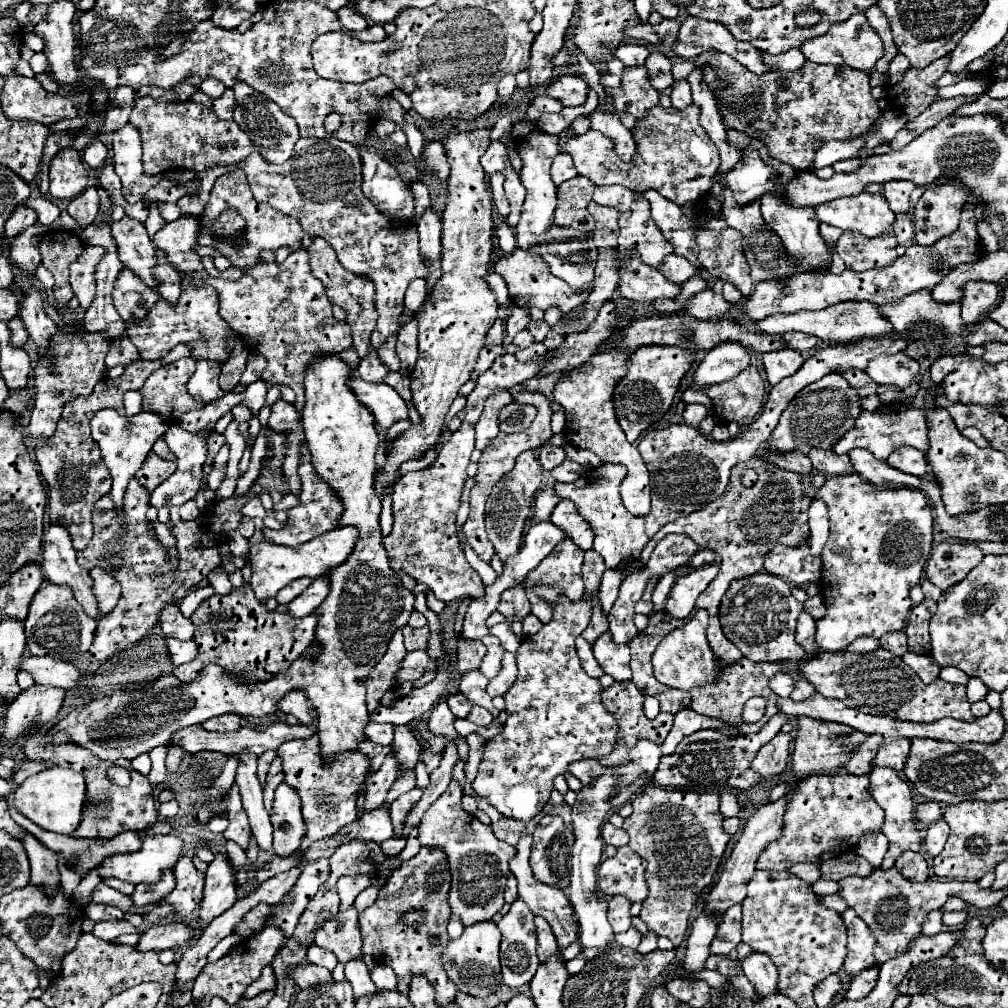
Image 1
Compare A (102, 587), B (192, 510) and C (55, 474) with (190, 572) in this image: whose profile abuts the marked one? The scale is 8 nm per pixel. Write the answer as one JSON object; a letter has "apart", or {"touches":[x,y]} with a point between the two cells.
{"A":{"touches":[118,583]},"B":{"touches":[185,521]},"C":{"touches":[91,523]}}

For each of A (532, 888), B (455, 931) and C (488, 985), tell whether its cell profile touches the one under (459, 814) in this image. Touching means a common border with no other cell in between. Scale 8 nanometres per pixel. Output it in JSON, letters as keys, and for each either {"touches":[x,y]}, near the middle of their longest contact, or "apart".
{"A":{"touches":[512,858]},"B":{"touches":[459,918]},"C":{"touches":[477,923]}}

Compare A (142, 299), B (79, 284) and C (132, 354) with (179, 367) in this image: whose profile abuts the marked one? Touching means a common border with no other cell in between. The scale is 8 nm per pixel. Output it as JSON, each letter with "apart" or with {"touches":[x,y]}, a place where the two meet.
{"A":"apart","B":"apart","C":"apart"}

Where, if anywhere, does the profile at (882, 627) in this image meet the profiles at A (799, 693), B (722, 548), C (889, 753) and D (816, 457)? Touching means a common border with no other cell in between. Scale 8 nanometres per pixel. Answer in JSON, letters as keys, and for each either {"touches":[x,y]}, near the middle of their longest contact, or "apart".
{"A":"apart","B":{"touches":[819,487]},"C":"apart","D":{"touches":[839,475]}}

